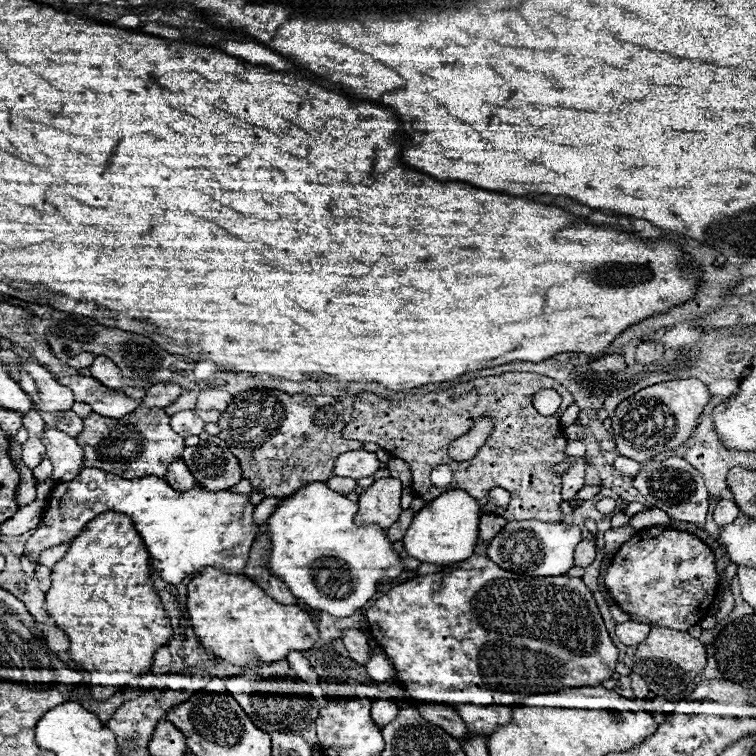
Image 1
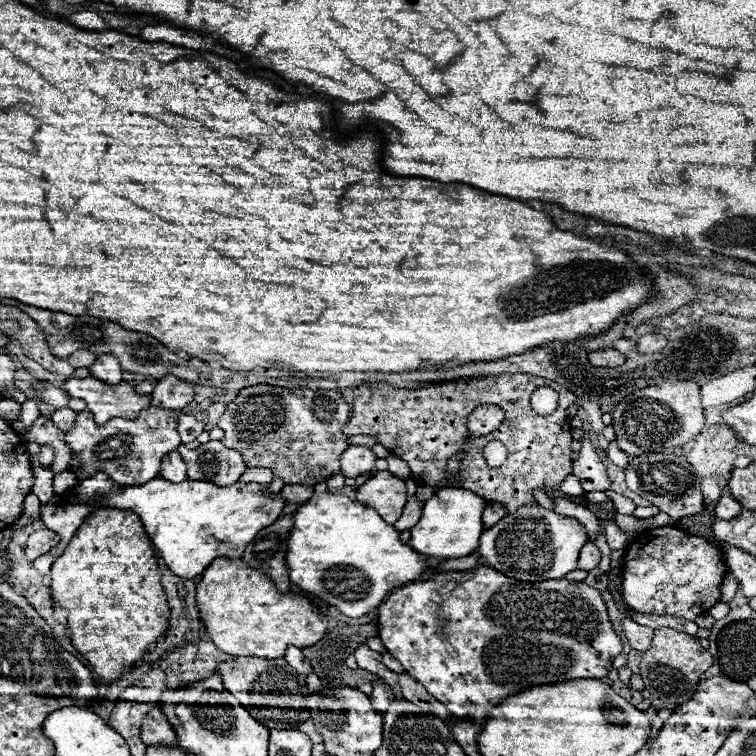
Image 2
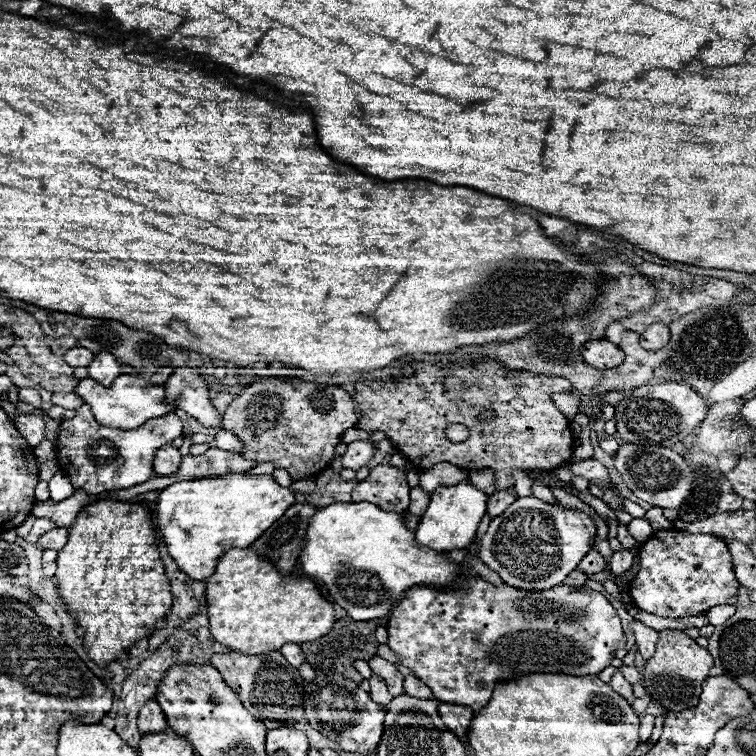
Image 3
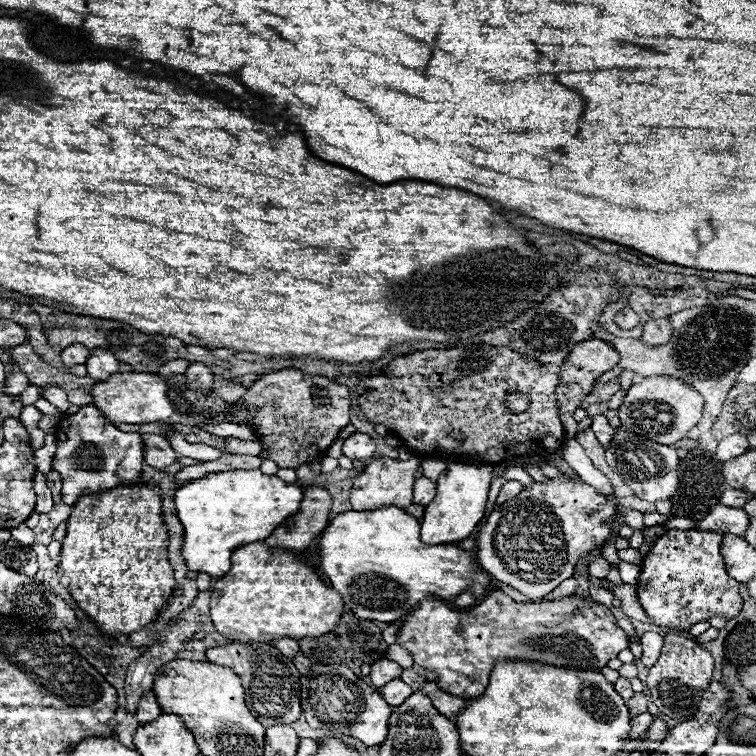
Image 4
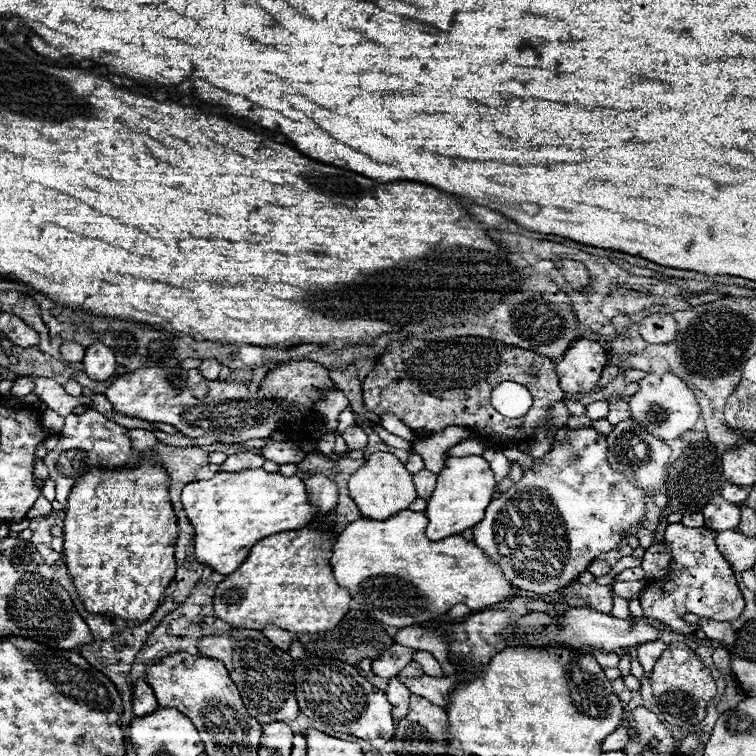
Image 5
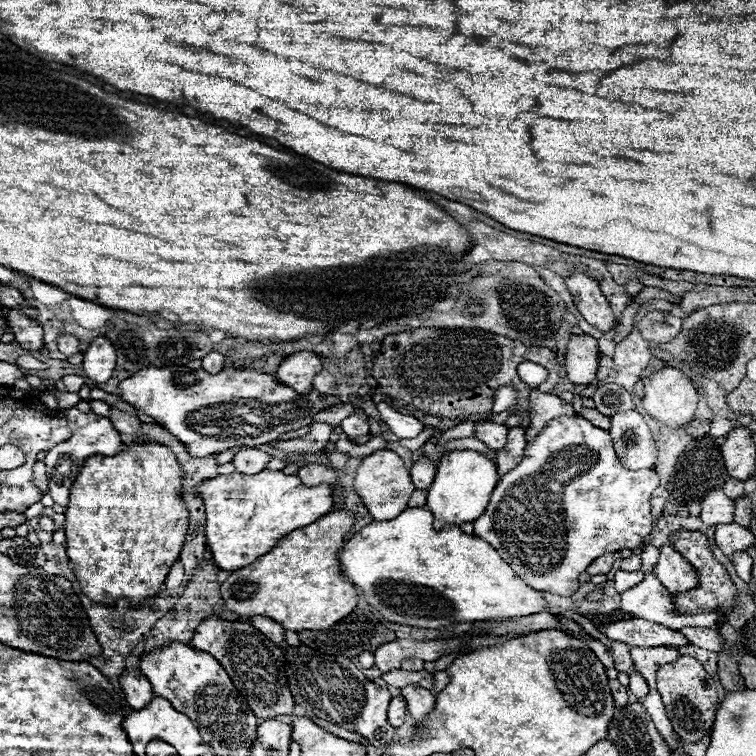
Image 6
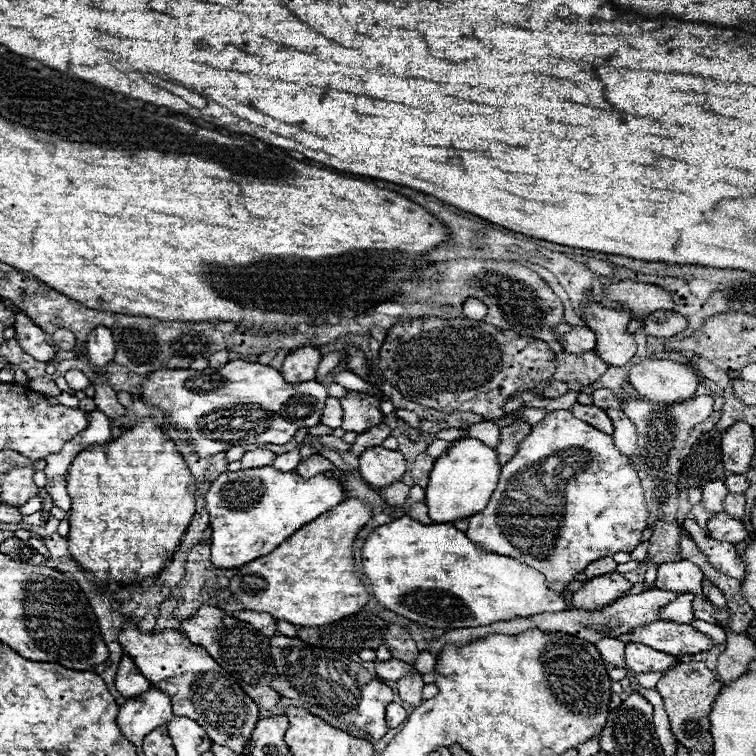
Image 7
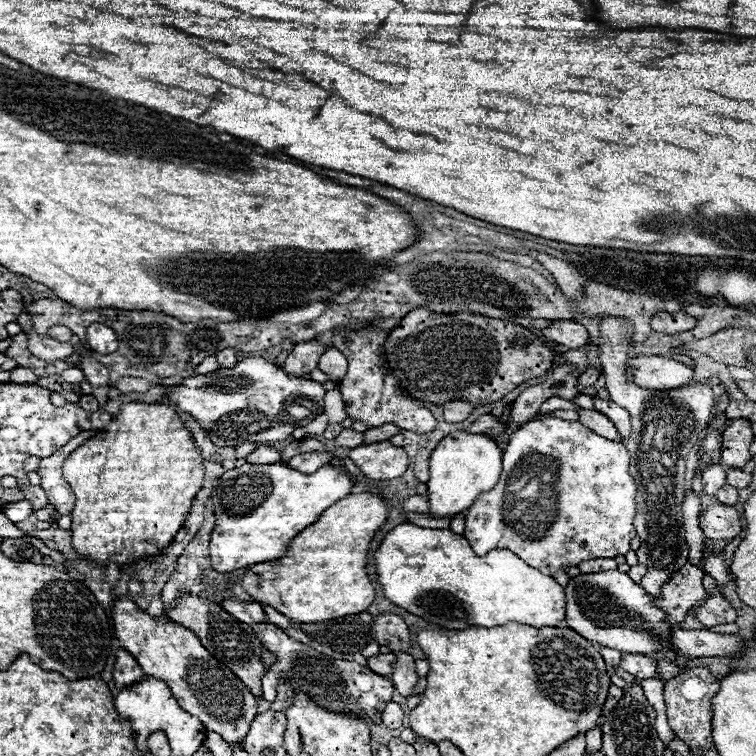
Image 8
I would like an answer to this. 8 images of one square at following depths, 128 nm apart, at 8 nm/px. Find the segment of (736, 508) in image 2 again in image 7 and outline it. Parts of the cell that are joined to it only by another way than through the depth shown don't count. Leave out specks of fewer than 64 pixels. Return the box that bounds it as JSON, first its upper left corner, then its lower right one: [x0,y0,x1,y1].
[724,474,748,492]

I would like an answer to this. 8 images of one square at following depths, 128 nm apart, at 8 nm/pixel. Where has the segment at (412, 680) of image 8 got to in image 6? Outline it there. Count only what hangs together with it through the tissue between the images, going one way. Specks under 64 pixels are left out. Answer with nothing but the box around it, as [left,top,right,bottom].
[402,686,436,726]

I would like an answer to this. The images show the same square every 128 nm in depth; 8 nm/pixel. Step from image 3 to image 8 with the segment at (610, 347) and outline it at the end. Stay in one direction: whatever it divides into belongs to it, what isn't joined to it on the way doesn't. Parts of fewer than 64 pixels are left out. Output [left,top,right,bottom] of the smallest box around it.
[542,320,590,350]

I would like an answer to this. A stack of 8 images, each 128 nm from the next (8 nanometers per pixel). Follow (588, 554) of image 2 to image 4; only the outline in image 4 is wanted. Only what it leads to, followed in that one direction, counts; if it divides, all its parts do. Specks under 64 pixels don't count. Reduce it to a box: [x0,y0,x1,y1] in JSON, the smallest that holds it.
[588,556,610,578]

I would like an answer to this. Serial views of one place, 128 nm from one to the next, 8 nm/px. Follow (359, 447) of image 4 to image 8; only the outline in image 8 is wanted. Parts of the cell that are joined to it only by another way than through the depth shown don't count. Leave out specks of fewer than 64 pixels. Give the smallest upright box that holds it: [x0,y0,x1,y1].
[332,320,436,434]

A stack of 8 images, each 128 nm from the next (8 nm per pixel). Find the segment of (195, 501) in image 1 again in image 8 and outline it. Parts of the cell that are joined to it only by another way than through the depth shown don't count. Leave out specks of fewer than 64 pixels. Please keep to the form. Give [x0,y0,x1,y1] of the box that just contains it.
[210,464,354,570]

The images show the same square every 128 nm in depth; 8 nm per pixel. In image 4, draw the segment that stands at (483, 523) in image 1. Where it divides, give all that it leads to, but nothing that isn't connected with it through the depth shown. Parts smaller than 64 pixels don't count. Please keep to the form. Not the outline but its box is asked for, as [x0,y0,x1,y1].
[496,480,522,506]

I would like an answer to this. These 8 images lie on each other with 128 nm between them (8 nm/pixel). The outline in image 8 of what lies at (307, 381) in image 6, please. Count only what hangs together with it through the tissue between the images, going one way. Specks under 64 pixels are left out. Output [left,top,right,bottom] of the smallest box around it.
[284,340,326,376]

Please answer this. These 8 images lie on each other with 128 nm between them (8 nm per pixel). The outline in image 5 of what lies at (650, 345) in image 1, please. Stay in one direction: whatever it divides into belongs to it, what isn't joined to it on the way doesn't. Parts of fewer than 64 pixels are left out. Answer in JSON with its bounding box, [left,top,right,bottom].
[640,314,676,344]

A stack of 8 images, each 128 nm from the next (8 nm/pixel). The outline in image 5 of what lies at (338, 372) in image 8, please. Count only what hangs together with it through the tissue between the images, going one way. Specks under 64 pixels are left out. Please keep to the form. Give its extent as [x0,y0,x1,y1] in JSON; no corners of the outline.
[258,390,348,464]

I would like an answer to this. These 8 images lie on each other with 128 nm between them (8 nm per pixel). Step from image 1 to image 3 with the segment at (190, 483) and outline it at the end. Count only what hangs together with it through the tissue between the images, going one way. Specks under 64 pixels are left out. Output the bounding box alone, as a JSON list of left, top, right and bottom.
[154,444,182,476]

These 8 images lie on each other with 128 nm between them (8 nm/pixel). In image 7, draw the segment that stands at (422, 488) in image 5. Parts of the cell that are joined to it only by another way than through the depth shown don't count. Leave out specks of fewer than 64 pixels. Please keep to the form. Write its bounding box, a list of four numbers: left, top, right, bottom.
[412,454,434,488]

